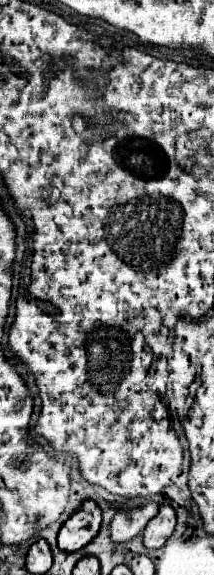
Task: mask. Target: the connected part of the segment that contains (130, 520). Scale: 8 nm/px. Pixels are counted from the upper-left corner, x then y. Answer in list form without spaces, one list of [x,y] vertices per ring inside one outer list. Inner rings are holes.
[[[148,502],[142,508],[136,508],[132,512],[118,512],[112,518],[110,524],[110,534],[112,542],[130,542],[132,538],[140,536],[146,528],[146,524],[158,514],[158,504]]]

